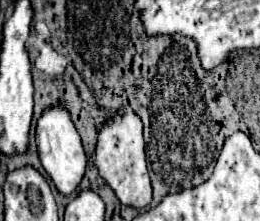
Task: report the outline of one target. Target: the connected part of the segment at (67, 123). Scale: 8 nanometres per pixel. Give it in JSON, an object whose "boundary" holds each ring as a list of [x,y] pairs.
{"boundary":[[[61,103],[41,115],[41,119],[37,121],[35,139],[37,139],[41,163],[43,163],[45,171],[47,171],[47,175],[49,175],[49,179],[53,181],[53,185],[57,187],[57,191],[61,195],[69,197],[79,187],[79,183],[83,179],[87,157],[85,157],[79,133],[77,133],[77,129],[75,129],[69,113],[65,111],[65,107]]]}

